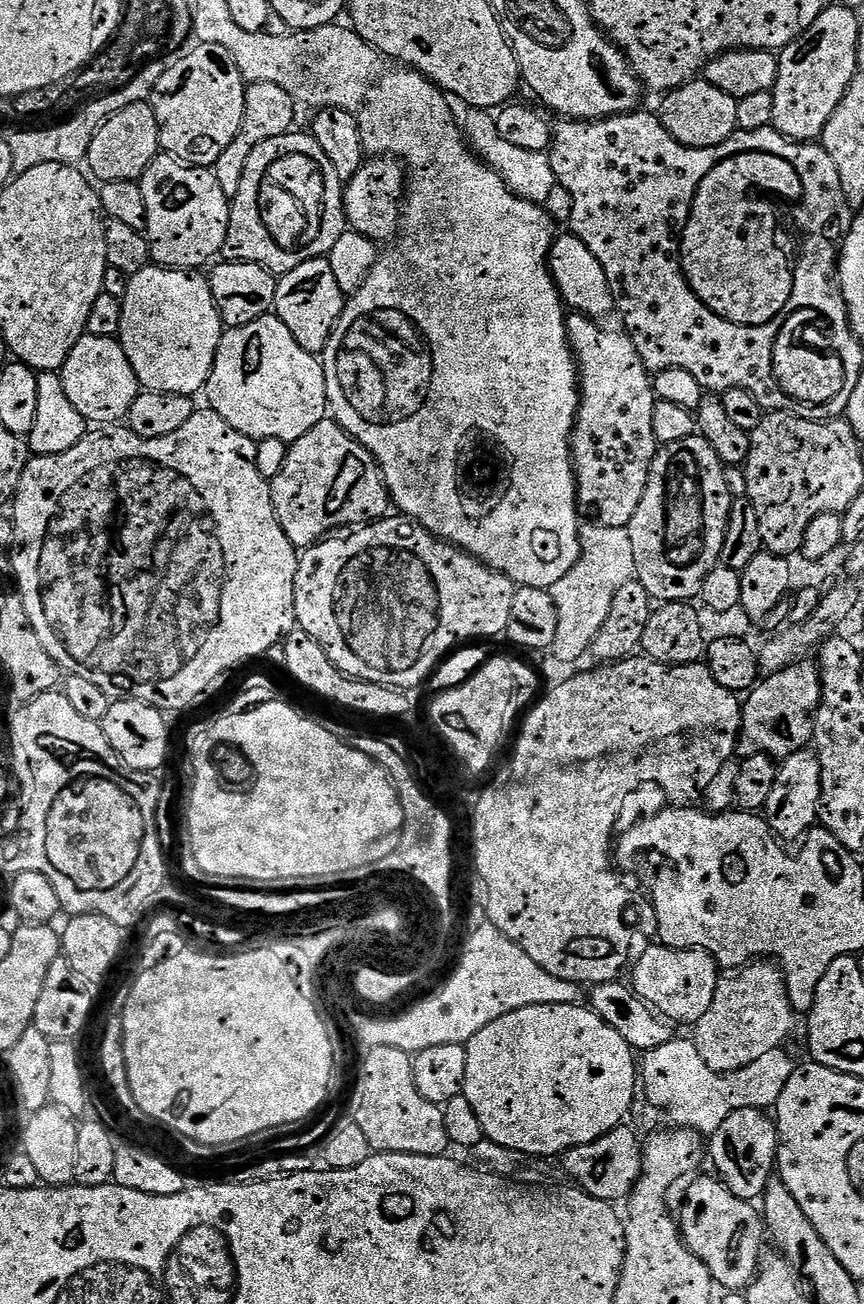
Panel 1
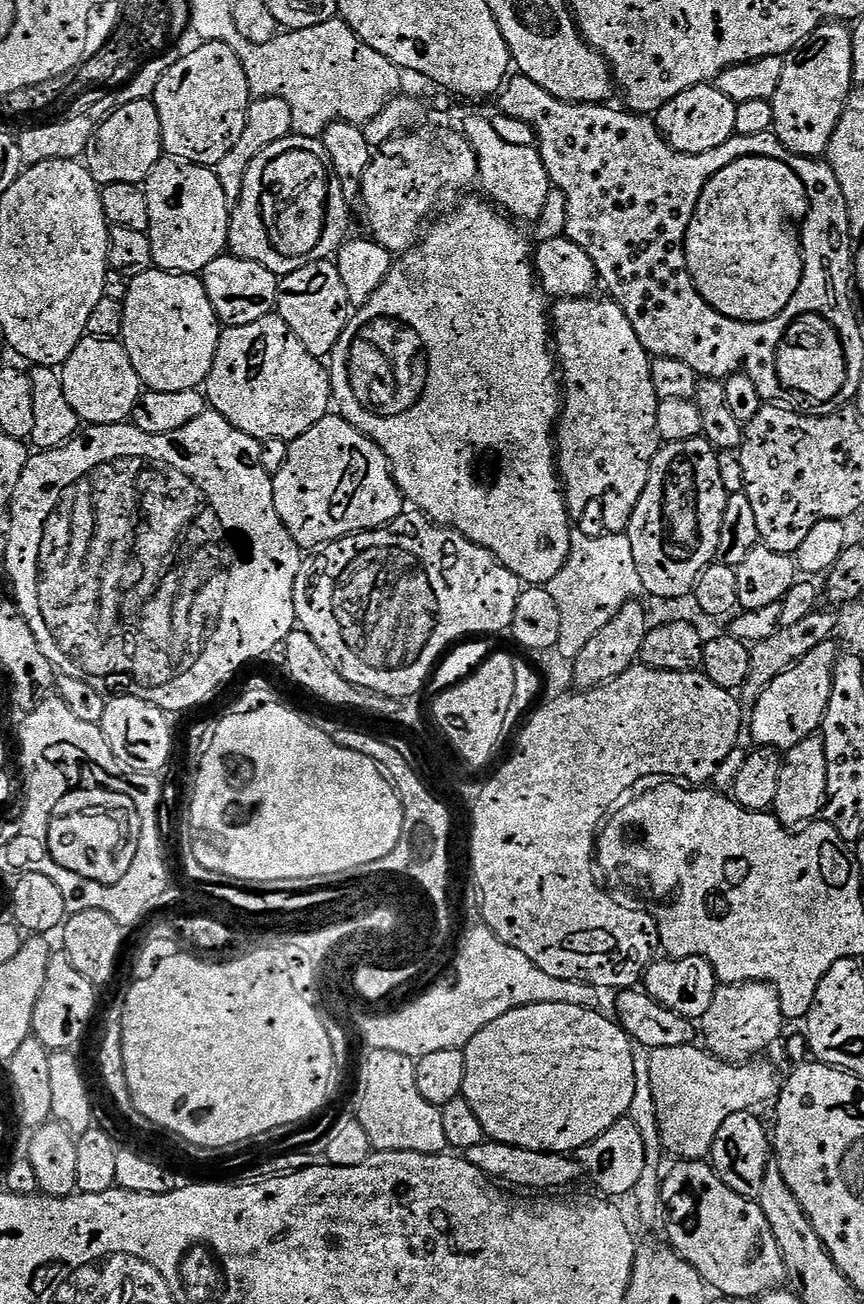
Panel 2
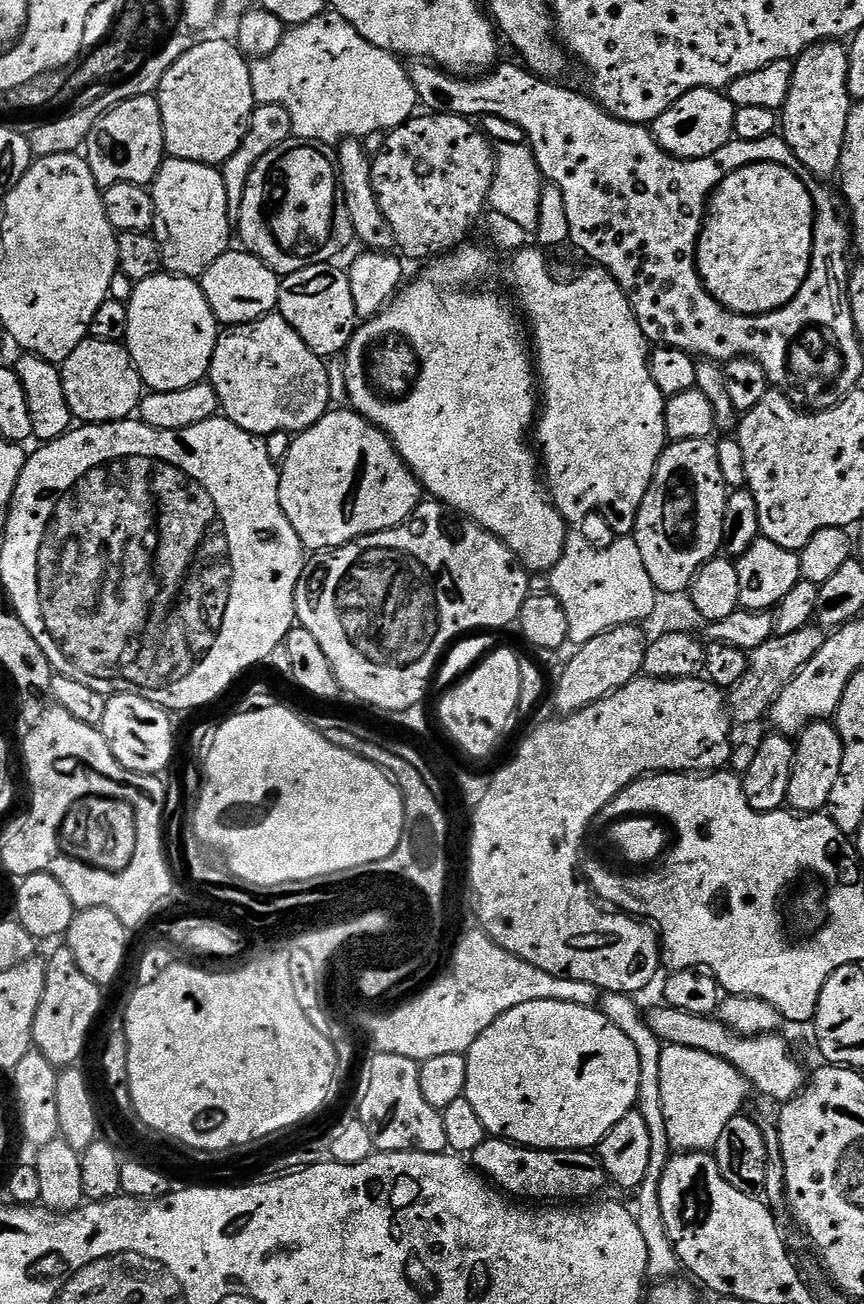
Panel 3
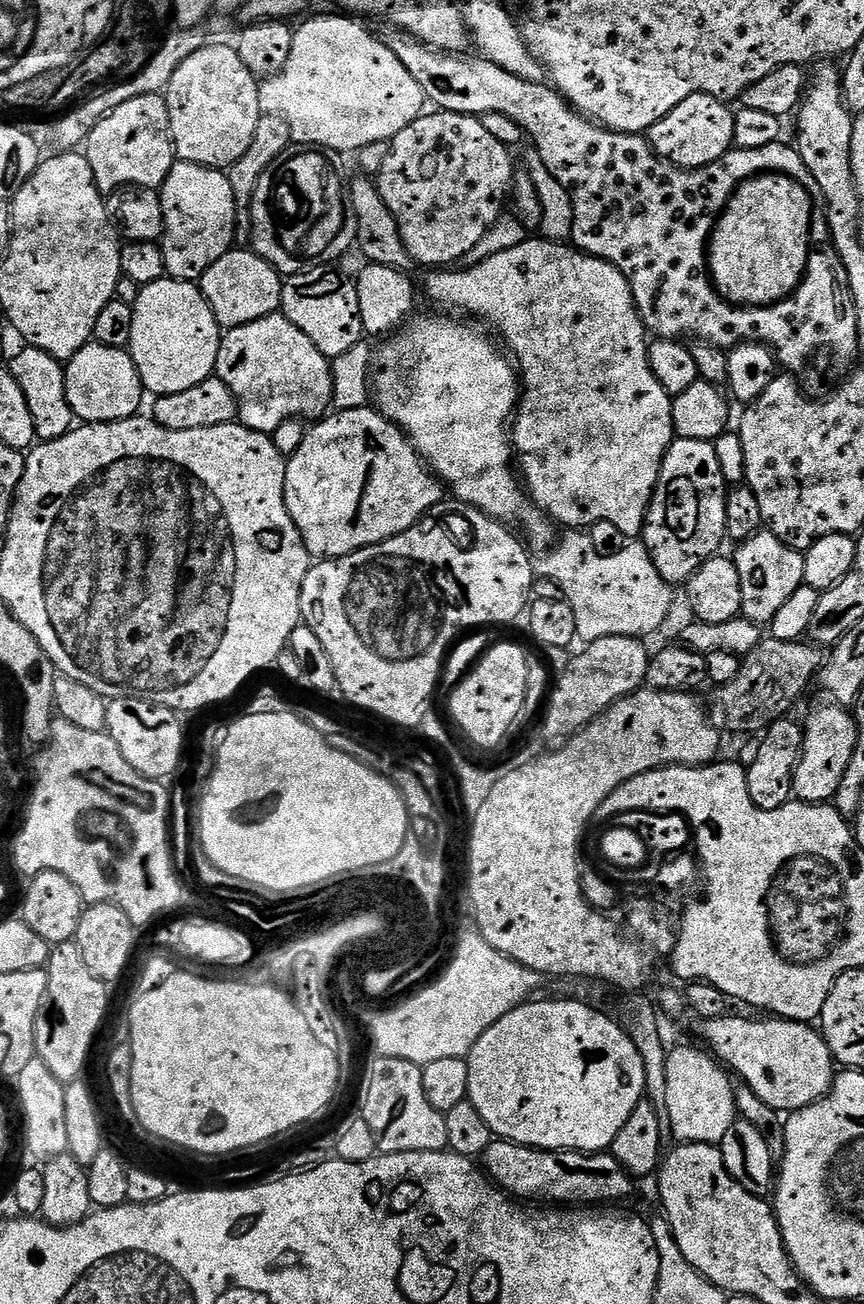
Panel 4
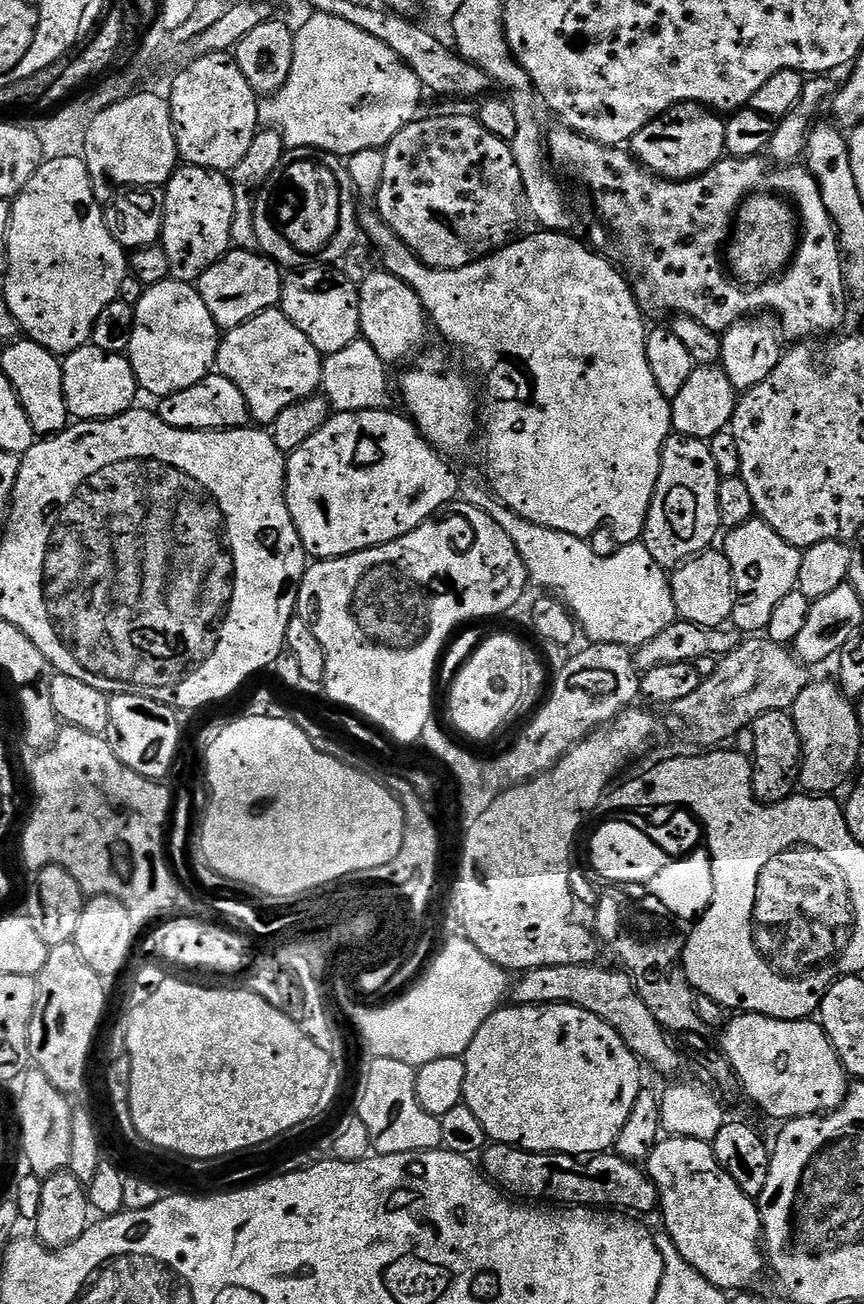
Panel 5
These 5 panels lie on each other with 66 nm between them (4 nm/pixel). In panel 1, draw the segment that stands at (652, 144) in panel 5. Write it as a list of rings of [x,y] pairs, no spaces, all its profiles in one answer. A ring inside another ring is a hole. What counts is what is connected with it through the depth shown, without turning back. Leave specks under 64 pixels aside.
[[[703,78],[693,79],[681,88],[673,88],[663,97],[658,109],[664,129],[678,142],[691,148],[709,148],[726,142],[733,132],[737,131],[738,106],[730,94],[718,90]]]

